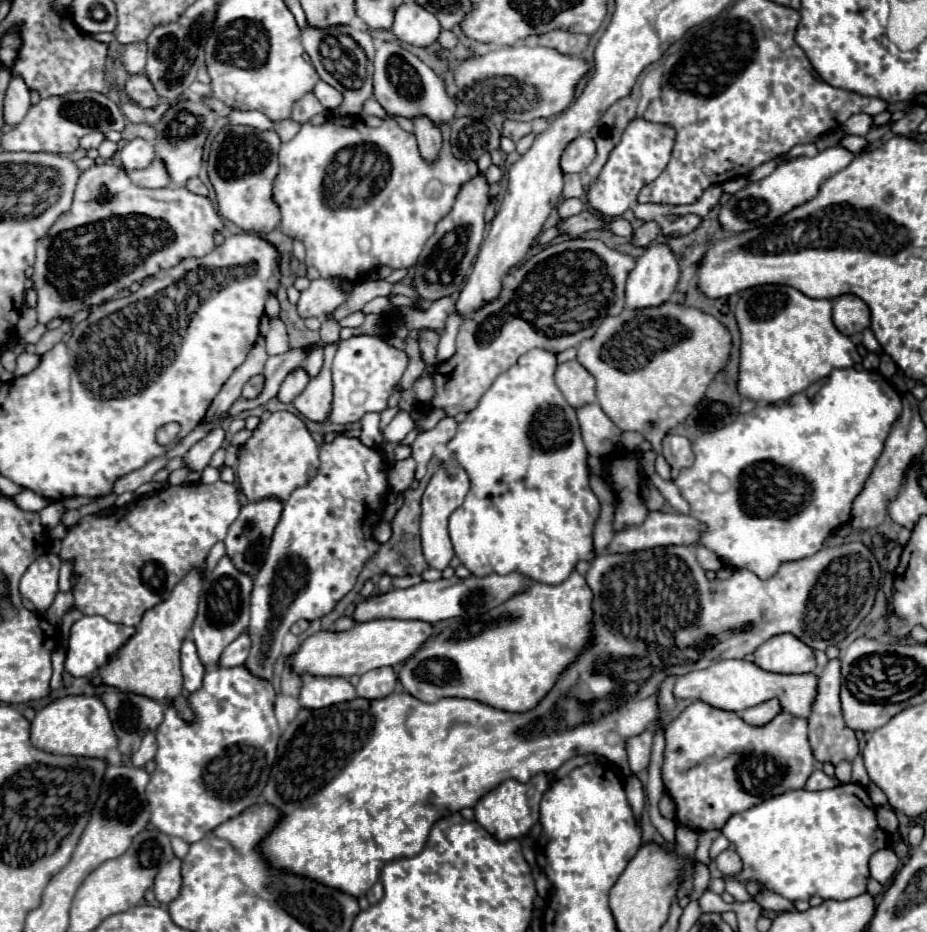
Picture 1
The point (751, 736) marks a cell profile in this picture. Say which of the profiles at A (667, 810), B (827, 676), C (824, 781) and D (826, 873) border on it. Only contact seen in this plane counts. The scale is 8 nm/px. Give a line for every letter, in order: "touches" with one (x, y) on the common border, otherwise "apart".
A: touches (673, 802)
B: touches (809, 742)
C: touches (808, 777)
D: touches (759, 803)

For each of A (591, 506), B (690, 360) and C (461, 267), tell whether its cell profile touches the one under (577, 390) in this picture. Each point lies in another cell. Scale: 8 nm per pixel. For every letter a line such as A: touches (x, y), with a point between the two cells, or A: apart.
A: touches (560, 390)
B: touches (591, 374)
C: apart

